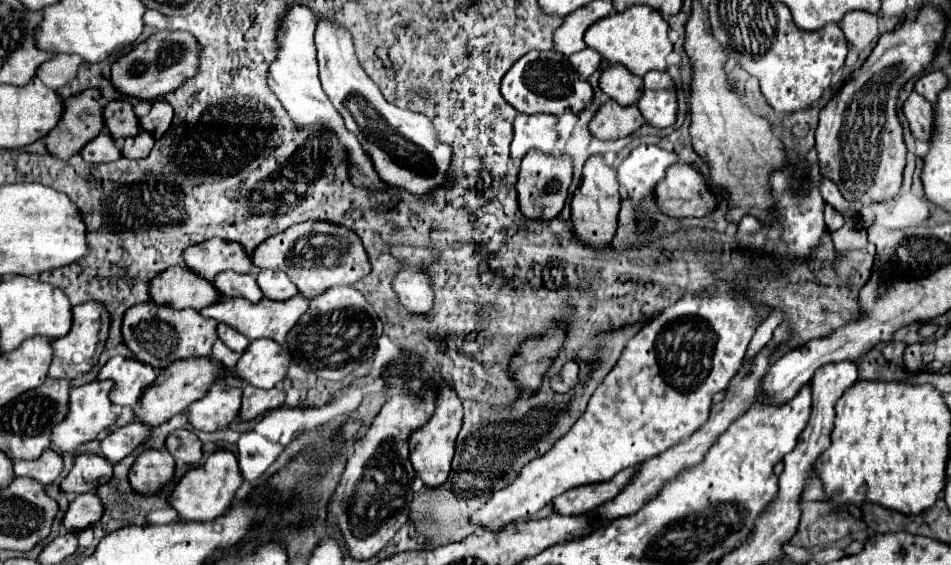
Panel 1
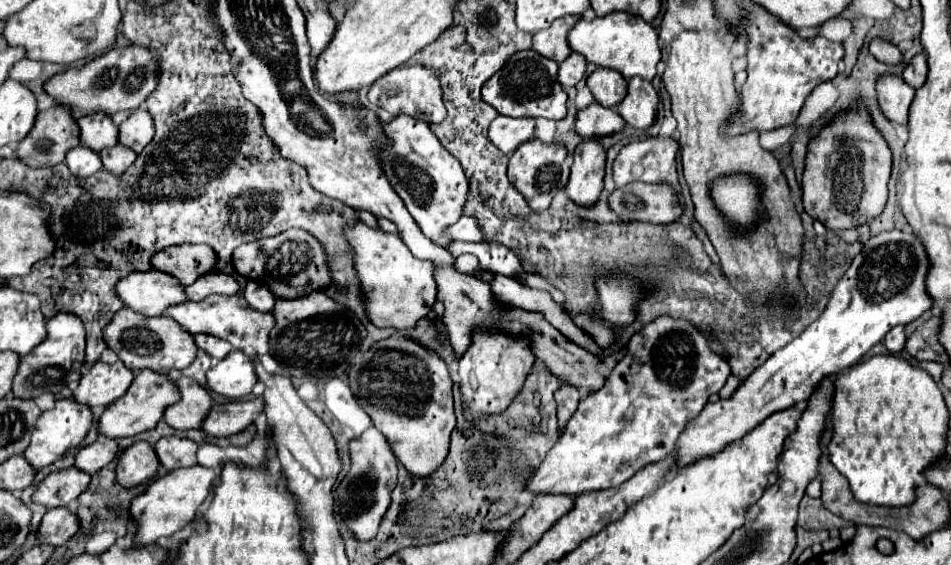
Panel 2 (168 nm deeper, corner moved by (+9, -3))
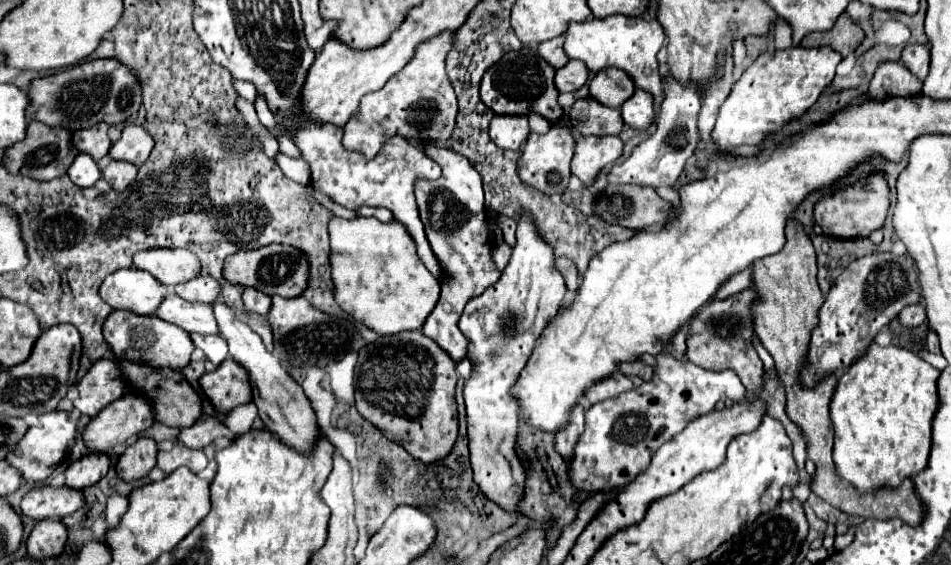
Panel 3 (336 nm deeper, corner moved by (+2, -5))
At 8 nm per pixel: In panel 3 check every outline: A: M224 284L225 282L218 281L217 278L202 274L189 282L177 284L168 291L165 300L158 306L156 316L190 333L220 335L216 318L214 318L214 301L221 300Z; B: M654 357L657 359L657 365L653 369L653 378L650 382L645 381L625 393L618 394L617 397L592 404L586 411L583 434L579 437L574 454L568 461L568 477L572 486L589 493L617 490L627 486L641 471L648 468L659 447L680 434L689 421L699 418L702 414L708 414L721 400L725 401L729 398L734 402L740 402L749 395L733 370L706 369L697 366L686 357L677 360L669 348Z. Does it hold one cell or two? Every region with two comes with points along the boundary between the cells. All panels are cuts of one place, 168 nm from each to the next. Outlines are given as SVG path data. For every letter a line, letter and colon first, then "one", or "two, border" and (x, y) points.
A: two, border (171, 289), (191, 302), (213, 302)
B: one

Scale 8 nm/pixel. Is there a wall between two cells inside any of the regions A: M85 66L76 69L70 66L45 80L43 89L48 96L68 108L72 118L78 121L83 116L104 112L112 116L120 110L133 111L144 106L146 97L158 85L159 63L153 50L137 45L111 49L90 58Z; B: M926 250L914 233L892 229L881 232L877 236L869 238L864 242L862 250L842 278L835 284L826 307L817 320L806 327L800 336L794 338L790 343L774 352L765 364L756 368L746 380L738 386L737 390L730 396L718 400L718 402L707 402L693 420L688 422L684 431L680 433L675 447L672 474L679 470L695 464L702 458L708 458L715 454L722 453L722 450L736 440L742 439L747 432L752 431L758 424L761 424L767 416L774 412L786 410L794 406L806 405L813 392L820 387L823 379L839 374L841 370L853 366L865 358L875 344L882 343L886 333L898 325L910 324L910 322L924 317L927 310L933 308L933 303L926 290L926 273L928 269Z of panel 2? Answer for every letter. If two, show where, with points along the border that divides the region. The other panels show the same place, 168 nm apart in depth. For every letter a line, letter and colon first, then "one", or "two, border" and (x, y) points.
A: one
B: one

